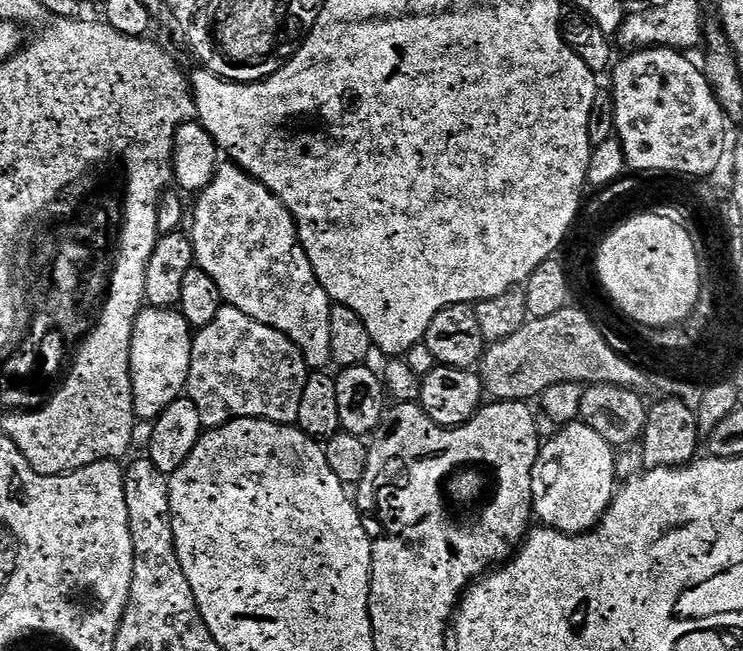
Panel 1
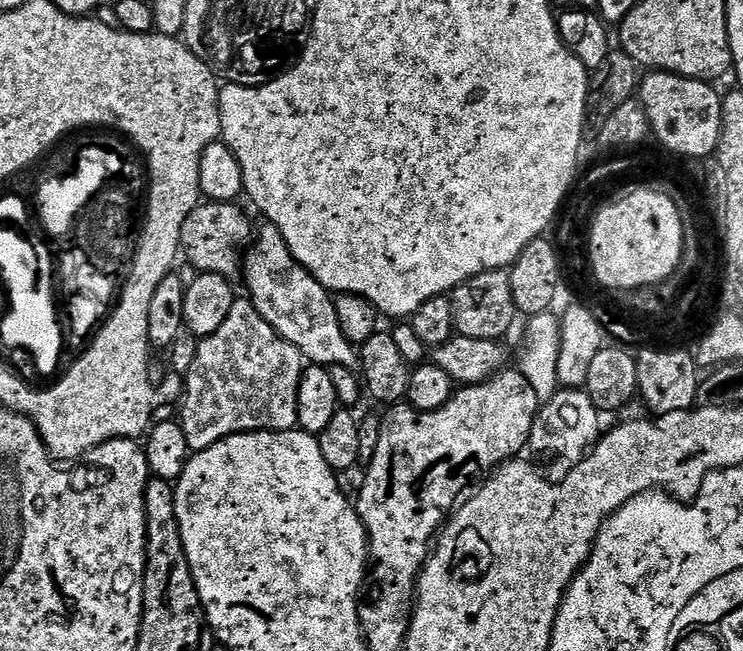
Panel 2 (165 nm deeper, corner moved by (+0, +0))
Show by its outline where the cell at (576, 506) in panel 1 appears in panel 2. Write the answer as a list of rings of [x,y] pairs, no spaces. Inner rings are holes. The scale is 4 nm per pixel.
[[[560,390],[548,403],[541,403],[540,413],[532,427],[531,451],[536,451],[540,456],[549,456],[556,460],[561,470],[567,470],[580,463],[589,452],[593,444],[600,439],[602,413],[594,406],[584,390]]]

